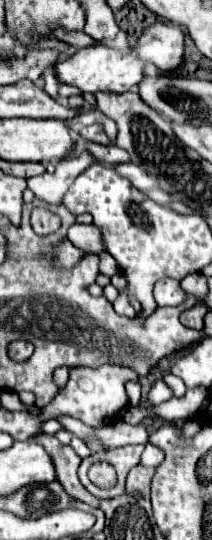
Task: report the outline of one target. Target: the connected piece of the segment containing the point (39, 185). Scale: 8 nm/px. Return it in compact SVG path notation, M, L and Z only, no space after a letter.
M88 151L72 159L64 159L56 165L56 171L52 175L38 175L28 179L28 189L46 203L62 203L64 191L68 191L72 179L76 179L76 175L80 175L92 163L96 163L96 159Z

